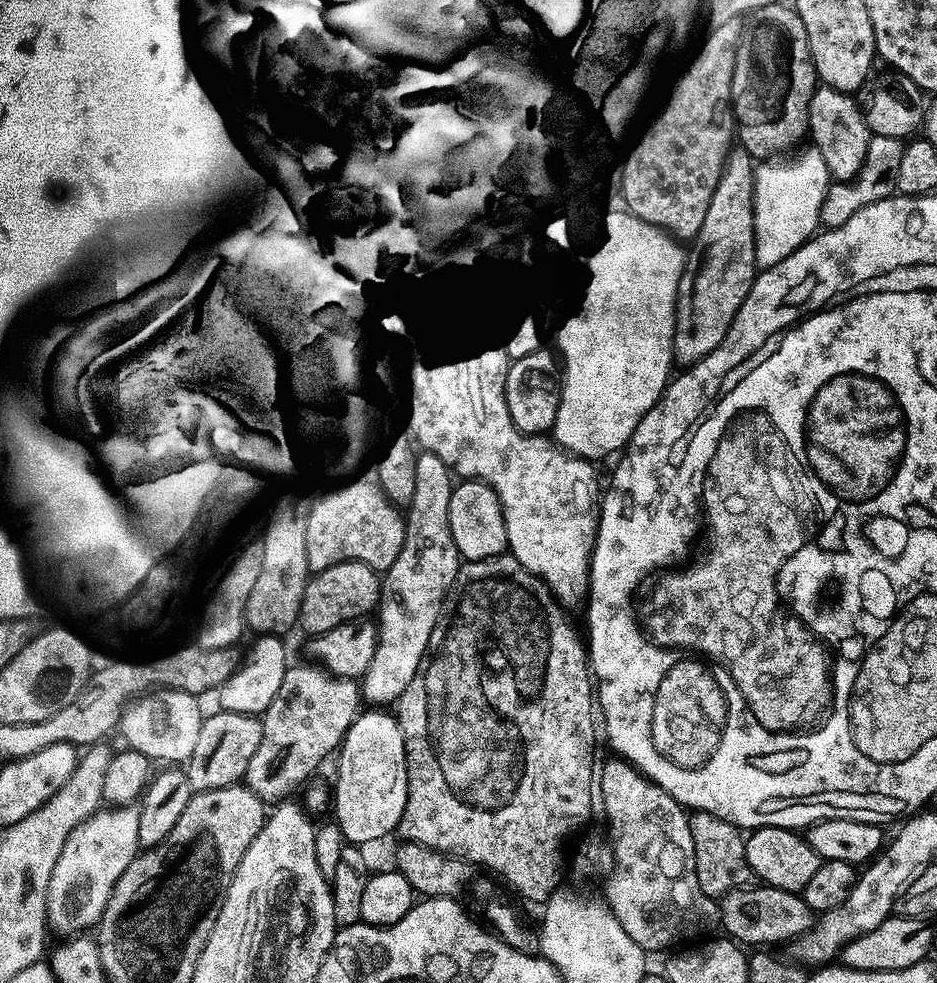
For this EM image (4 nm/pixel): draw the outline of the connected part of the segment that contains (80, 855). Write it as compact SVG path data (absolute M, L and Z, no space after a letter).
M108 806L95 812L86 822L82 822L66 838L66 846L62 846L62 854L58 854L58 863L54 866L54 874L50 874L48 887L48 918L47 927L52 928L60 938L71 938L77 934L87 933L100 923L102 914L110 902L110 894L118 882L118 878L130 866L142 845L138 838L140 809L136 806Z

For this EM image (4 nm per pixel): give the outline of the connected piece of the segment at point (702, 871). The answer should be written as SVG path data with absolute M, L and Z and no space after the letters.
M693 811L688 821L690 838L694 838L694 866L702 894L719 901L721 896L739 888L753 887L757 883L755 874L750 870L750 862L746 862L746 836L741 829L709 812Z

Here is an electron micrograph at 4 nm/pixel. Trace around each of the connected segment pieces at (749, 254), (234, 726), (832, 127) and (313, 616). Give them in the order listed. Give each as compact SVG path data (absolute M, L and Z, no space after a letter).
M747 150L733 151L728 158L728 165L716 188L710 204L710 210L704 223L703 235L708 236L708 245L704 248L704 261L696 272L696 281L692 284L692 297L688 300L688 328L681 327L676 334L676 355L681 365L691 366L702 358L709 356L713 350L723 344L728 337L730 326L736 321L742 302L750 294L753 282L756 281L756 230L754 226L754 208L756 206L756 169L754 157Z
M219 711L205 719L198 746L186 762L188 781L196 792L209 792L241 783L264 737L264 725L257 717L241 712Z
M817 87L812 96L812 119L810 121L810 140L813 140L815 151L822 154L828 167L829 177L833 181L855 181L861 175L861 168L866 158L867 147L870 146L873 134L864 121L864 110L857 97L847 92L839 92L837 88Z
M350 560L347 564L337 564L323 569L324 573L313 579L312 585L308 588L308 600L304 603L303 627L309 628L312 634L323 634L331 631L332 628L339 628L343 624L359 621L377 611L382 603L382 576L377 569L357 560Z

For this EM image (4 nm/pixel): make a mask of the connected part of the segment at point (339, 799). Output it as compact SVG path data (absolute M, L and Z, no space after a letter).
M364 710L357 716L350 730L344 735L344 743L338 749L340 765L336 768L336 792L334 788L335 821L340 825L345 841L352 846L365 846L397 831L408 801L408 754L399 719L388 710Z

